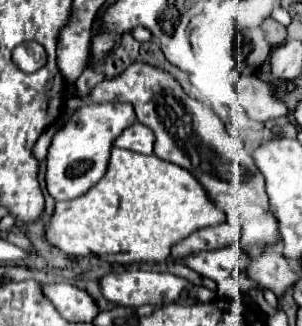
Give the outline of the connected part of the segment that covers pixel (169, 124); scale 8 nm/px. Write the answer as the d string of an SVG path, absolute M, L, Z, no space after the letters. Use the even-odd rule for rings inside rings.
M136 62L128 66L120 76L102 80L84 98L70 98L66 103L67 116L64 124L80 106L104 102L126 102L134 106L138 122L146 124L156 136L154 154L162 160L178 164L180 168L186 168L190 174L196 176L202 188L206 188L212 204L218 204L218 208L226 212L226 220L236 220L242 226L240 244L248 254L274 246L280 240L278 222L268 206L264 178L254 166L252 156L242 148L238 140L232 140L226 134L222 120L204 104L188 98L180 84L168 72Z

